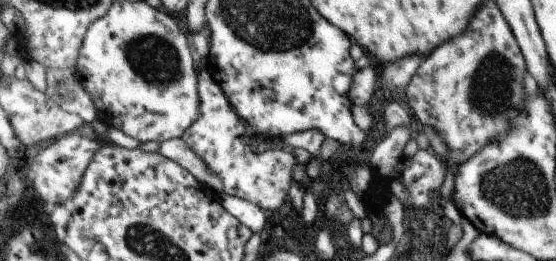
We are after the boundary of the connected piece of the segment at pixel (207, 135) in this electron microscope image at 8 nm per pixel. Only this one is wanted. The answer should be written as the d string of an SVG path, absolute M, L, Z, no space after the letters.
M207 69L201 71L199 91L202 114L186 130L183 139L210 166L210 170L222 178L224 193L248 200L267 213L282 208L284 202L290 203L290 188L295 182L292 170L300 165L296 162L296 156L280 148L264 154L250 150L250 146L242 140L247 124L236 114L225 91Z

